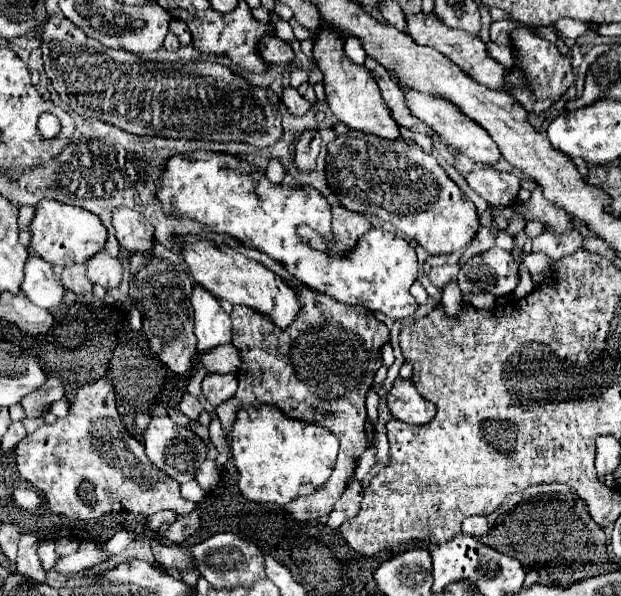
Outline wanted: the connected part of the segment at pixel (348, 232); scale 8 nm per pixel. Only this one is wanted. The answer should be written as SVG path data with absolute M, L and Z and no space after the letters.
M333 206L333 247L327 250L327 240L321 235L317 243L324 244L325 242L326 249L317 251L326 252L331 255L351 251L355 248L359 236L363 236L369 228L371 228L371 224L369 224L369 220L367 220L363 214L349 212L349 210L343 208L343 206Z

